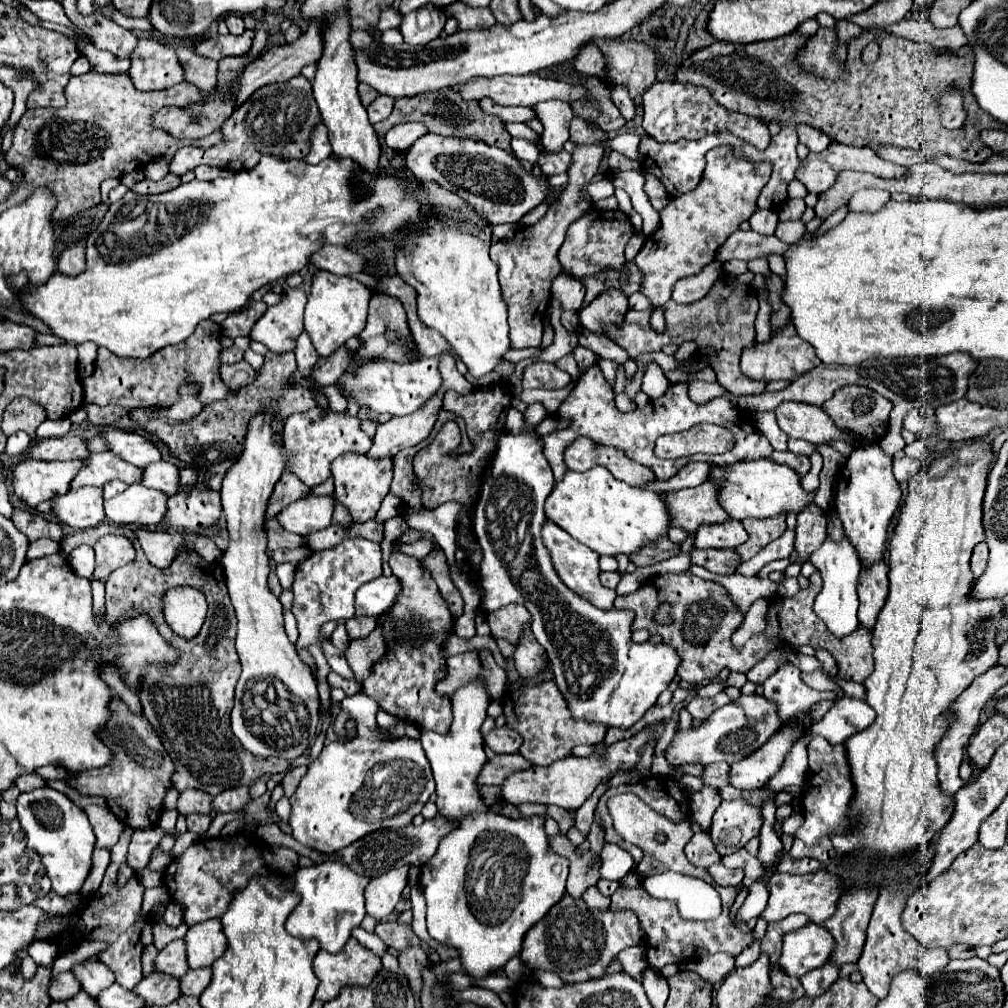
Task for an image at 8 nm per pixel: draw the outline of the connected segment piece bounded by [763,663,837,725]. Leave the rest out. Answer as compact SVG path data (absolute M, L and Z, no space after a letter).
M787 663L781 667L775 675L771 675L763 683L763 693L765 699L777 703L777 717L781 719L781 725L793 723L799 713L805 713L811 703L819 699L829 699L833 701L837 695L835 693L819 693L807 687L799 679L799 669Z

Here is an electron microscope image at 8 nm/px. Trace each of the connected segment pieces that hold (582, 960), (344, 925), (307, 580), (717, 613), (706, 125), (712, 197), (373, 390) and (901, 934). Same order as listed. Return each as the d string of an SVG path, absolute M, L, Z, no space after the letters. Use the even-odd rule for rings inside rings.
M569 893L549 909L545 919L537 921L527 933L521 947L521 961L533 971L553 971L565 983L583 983L605 975L607 965L623 949L641 945L645 933L641 931L633 911L599 911L589 909L583 899L573 899Z
M327 861L321 865L311 865L305 869L297 869L295 873L295 889L301 895L301 903L289 915L285 927L295 937L317 939L323 949L337 953L343 949L347 939L351 937L353 927L361 923L365 917L365 897L363 889L369 879L353 873L341 861Z
M343 539L331 549L313 551L311 557L301 561L295 571L293 579L293 615L297 619L299 627L299 639L297 647L309 647L313 643L321 645L321 651L331 667L331 671L339 673L341 677L351 679L353 671L349 669L345 655L329 641L329 637L321 635L321 625L327 621L339 621L341 617L353 617L355 615L355 591L381 575L381 547L369 539Z
M691 573L653 577L645 585L641 585L635 593L617 597L615 607L635 611L633 631L641 627L649 629L651 633L659 633L667 645L677 647L677 653L683 657L677 675L691 685L703 679L715 679L721 673L721 669L747 673L757 661L765 657L765 653L773 649L773 643L765 641L765 637L759 637L759 633L753 635L743 647L735 647L731 635L741 627L743 613L731 601L723 585L699 579ZM661 603L671 605L671 619L673 619L671 625L655 623L655 613Z
M677 81L653 83L653 87L649 87L649 91L643 94L643 109L642 127L649 136L659 141L673 143L679 139L701 139L703 135L711 135L725 129L753 143L757 149L765 149L771 139L767 123L763 119L753 119L751 115L727 111L713 99L709 89L697 85L685 85ZM675 107L677 107L677 119L675 119Z
M729 145L713 147L705 159L707 167L697 189L669 201L669 205L661 211L659 229L647 237L643 249L635 257L637 267L643 271L641 293L653 307L661 307L671 299L675 281L695 275L711 263L717 247L753 215L757 209L757 195L769 181L773 167L771 163L753 163L735 155Z
M357 357L357 369L353 373L341 375L337 381L339 391L351 399L359 407L367 407L373 413L389 413L389 415L409 415L417 411L431 395L435 395L441 387L439 375L439 357L421 357L411 363L395 363L385 359L361 359Z
M893 887L893 891L883 889L879 893L879 899L875 903L875 909L873 909L873 915L871 915L871 921L867 927L867 941L865 941L863 953L857 961L857 969L863 975L863 983L877 999L883 999L887 995L893 975L897 975L905 969L915 969L917 973L931 977L933 973L937 973L939 969L943 969L949 963L949 955L945 949L941 949L941 947L927 949L921 943L917 943L917 939L913 939L913 935L909 935L901 927L901 913L903 913L907 899L909 899L909 895L905 891L899 891L897 887Z

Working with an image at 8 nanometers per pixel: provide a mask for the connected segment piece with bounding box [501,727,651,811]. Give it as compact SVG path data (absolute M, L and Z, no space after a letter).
M651 727L643 729L641 733L633 735L631 739L625 741L617 741L609 747L605 747L607 755L605 757L597 757L597 755L589 755L589 757L577 757L577 755L569 755L557 763L551 763L549 767L529 767L525 771L517 771L513 775L509 775L505 779L505 783L501 785L501 799L505 803L511 805L521 805L521 803L541 803L541 805L557 805L561 809L579 809L589 795L595 791L595 787L609 777L611 773L615 773L619 767L625 769L633 769L635 763L641 757L641 747L649 741L651 737Z

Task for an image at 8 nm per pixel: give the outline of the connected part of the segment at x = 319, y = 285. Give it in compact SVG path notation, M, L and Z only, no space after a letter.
M319 271L313 279L313 287L305 305L305 331L311 337L311 343L319 357L329 357L335 349L339 349L347 339L359 335L365 327L369 291L363 283L339 277L329 271Z

